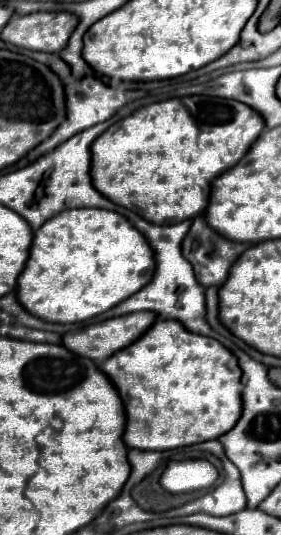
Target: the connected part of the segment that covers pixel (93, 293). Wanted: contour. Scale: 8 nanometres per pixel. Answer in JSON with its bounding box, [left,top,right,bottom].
[17,209,155,323]

